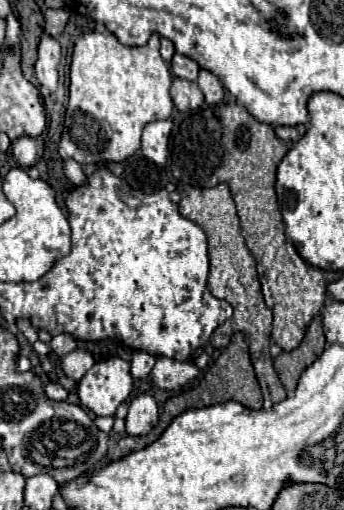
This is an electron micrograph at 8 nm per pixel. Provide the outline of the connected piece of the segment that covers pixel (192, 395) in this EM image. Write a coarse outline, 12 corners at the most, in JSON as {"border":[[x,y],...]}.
{"border":[[247,338],[229,348],[197,386],[169,400],[165,426],[189,408],[235,400],[261,410],[263,396]]}

